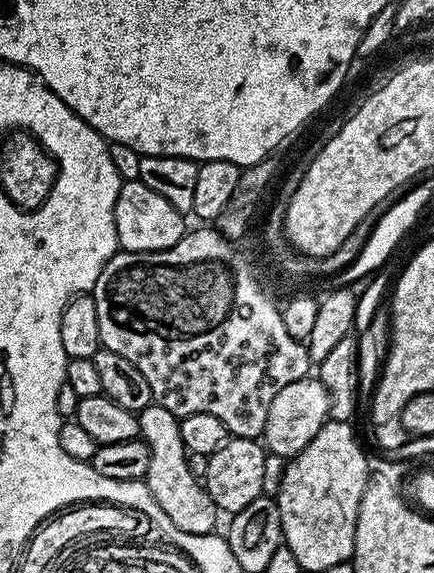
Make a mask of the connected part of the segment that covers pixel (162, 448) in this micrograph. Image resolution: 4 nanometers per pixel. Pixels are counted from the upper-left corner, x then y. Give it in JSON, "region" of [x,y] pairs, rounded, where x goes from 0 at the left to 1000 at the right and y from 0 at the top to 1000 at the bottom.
{"region":[[[357,703],[339,707],[318,723],[318,756],[341,775],[346,787],[346,815],[336,845],[346,864],[355,864],[355,878],[382,892],[392,913],[410,920],[410,927],[429,927],[438,934],[475,934],[500,920],[498,901],[502,890],[493,871],[484,871],[477,853],[470,852],[463,834],[442,827],[433,813],[438,792],[419,773],[415,750],[417,729],[406,728],[382,710]]]}

